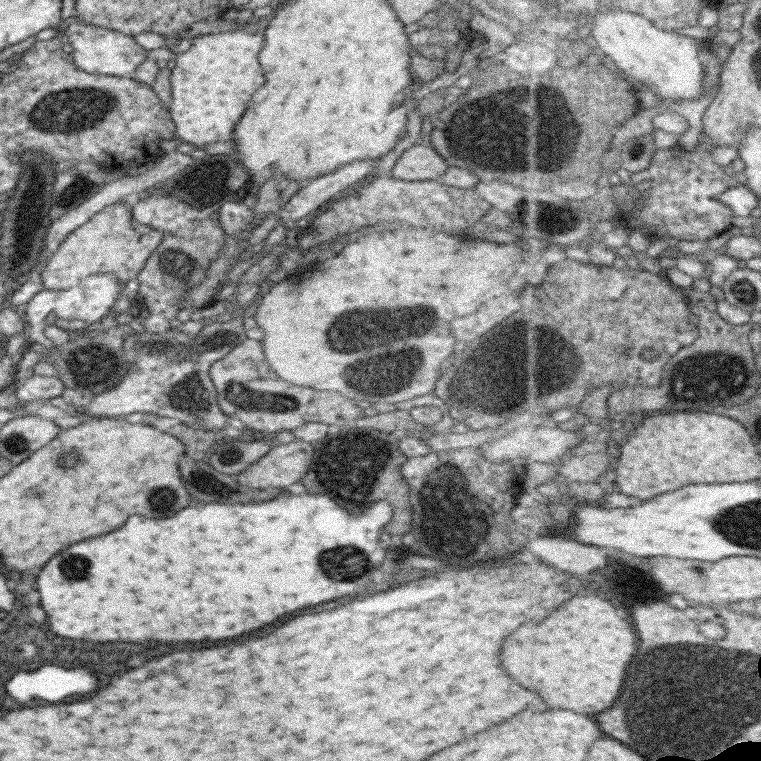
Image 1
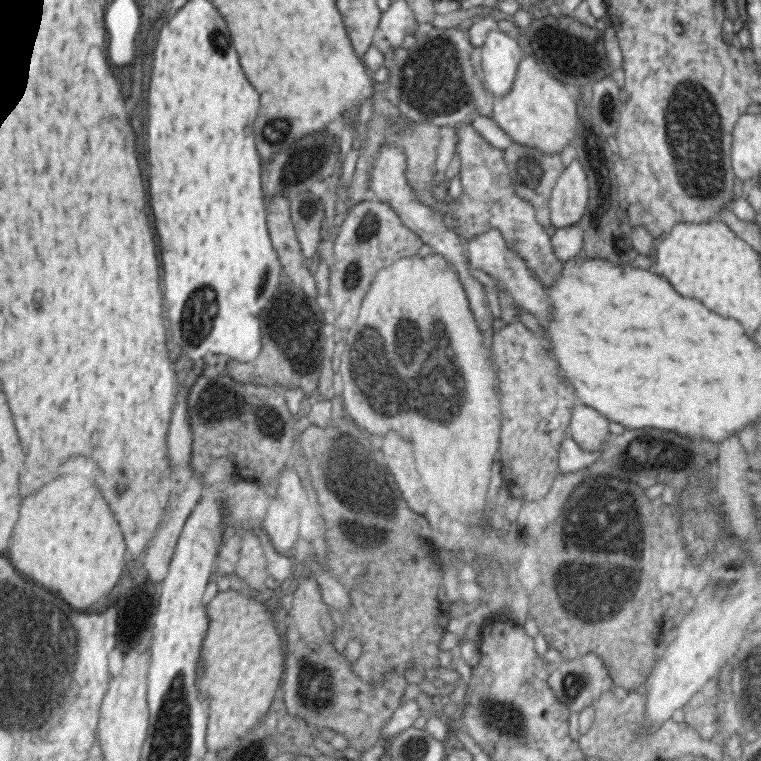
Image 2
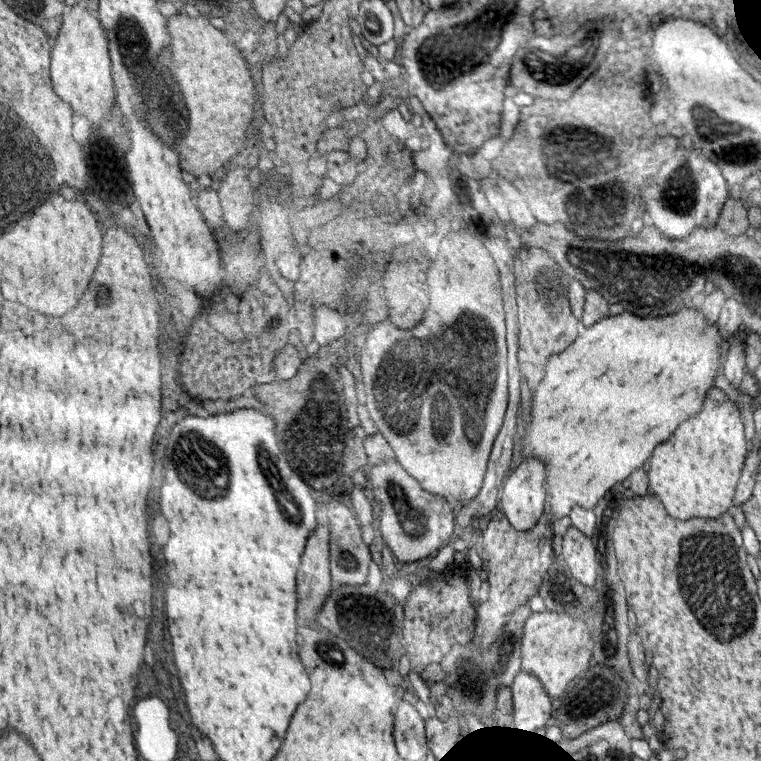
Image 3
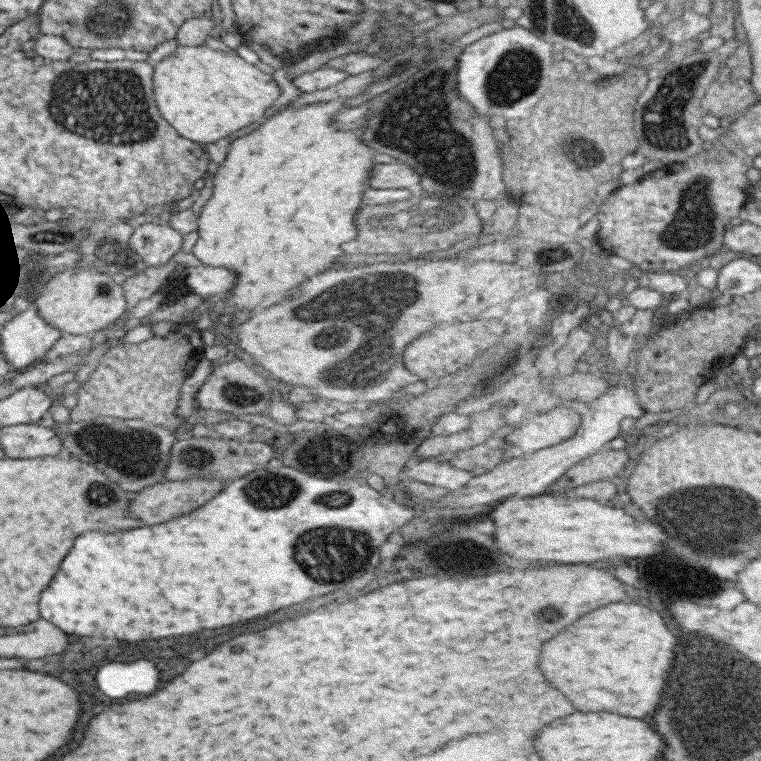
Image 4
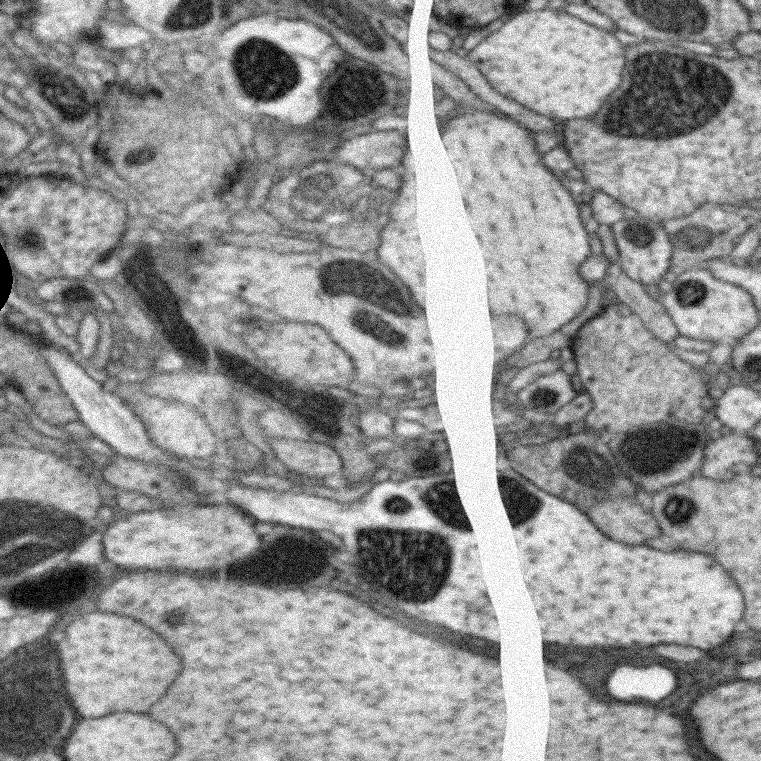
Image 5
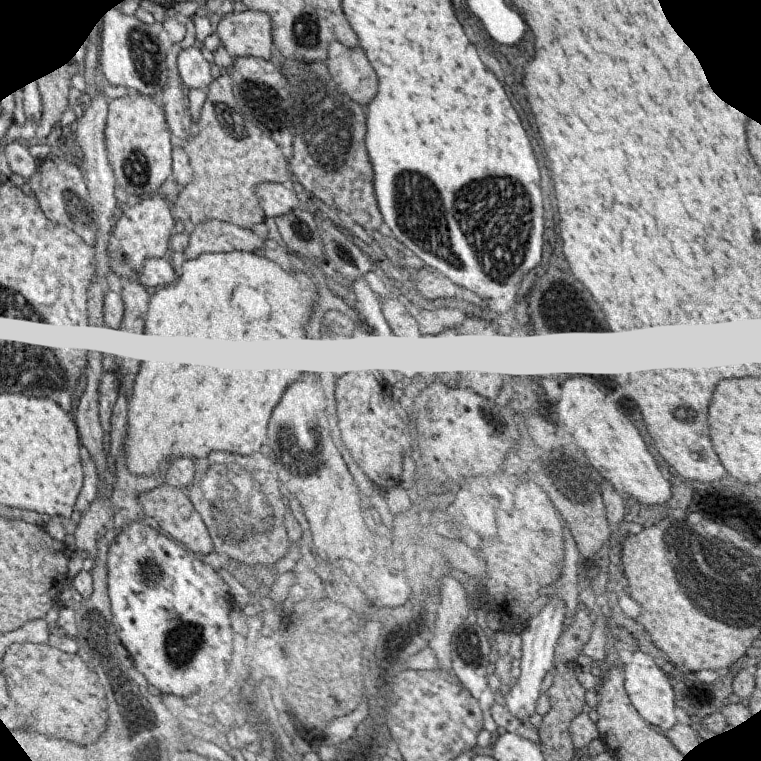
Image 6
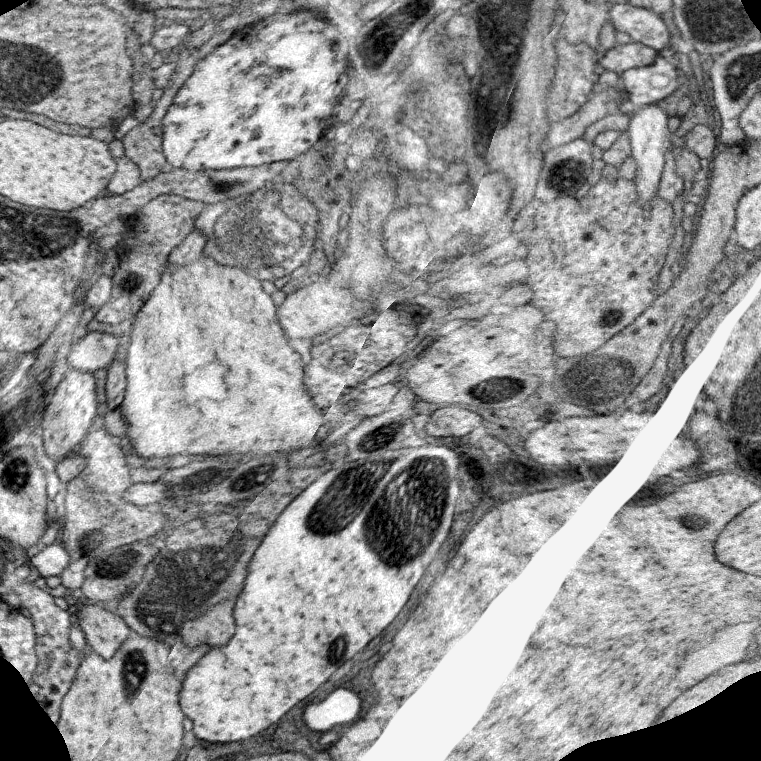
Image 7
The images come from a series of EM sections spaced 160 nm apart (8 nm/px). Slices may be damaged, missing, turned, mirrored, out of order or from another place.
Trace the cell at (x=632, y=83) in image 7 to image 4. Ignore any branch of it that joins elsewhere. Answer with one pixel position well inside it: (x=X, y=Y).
(x=739, y=278)

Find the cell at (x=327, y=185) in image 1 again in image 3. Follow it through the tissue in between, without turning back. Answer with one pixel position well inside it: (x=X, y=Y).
(x=523, y=499)

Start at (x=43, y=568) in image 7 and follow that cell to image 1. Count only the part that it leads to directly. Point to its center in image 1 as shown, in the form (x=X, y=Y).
(x=35, y=388)

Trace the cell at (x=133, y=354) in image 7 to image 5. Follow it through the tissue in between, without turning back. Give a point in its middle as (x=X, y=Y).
(x=509, y=227)

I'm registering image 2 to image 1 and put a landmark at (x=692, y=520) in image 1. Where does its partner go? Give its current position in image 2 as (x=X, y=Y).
(x=184, y=663)

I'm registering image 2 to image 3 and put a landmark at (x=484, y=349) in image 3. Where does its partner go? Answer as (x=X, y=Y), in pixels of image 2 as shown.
(x=460, y=394)

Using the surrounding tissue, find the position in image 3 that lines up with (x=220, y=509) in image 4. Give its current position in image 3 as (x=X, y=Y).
(x=286, y=564)

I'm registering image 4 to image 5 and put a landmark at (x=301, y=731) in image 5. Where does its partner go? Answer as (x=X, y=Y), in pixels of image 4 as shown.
(x=425, y=721)

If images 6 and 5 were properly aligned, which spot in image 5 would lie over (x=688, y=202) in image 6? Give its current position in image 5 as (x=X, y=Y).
(x=311, y=724)

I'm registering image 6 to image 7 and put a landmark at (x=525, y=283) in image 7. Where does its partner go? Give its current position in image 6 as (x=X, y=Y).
(x=460, y=546)

